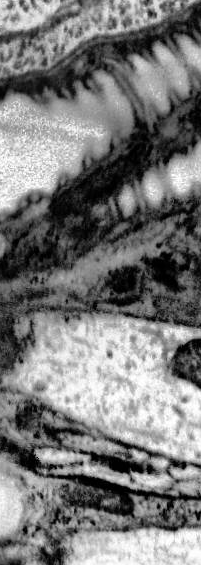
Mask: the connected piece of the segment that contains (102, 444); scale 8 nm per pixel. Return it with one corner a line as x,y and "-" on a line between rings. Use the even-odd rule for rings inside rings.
66,430
66,432
58,434
58,438
62,438
64,448
94,454
94,456
100,456
100,458
118,460
118,462
124,462
124,464
130,464
130,466
144,466
146,460
150,458
148,452
118,444
118,442
114,442
114,440
110,440
102,434
94,434
94,432

